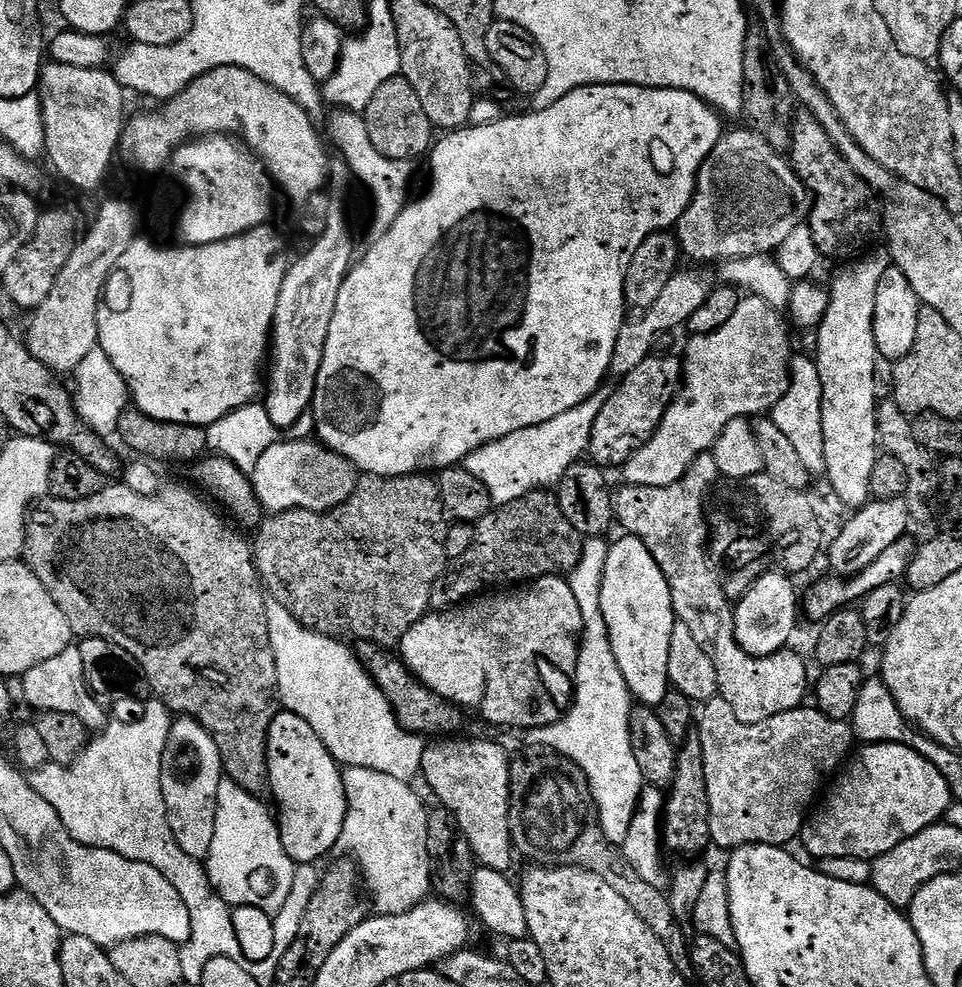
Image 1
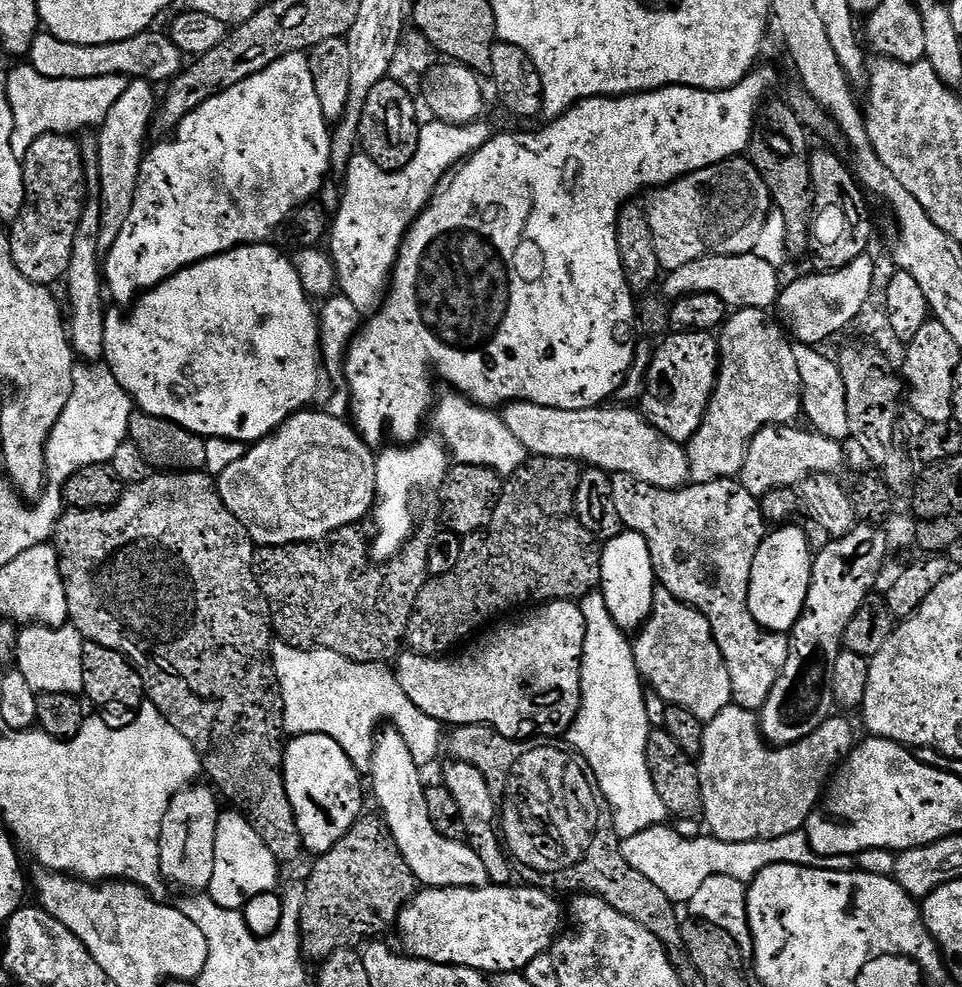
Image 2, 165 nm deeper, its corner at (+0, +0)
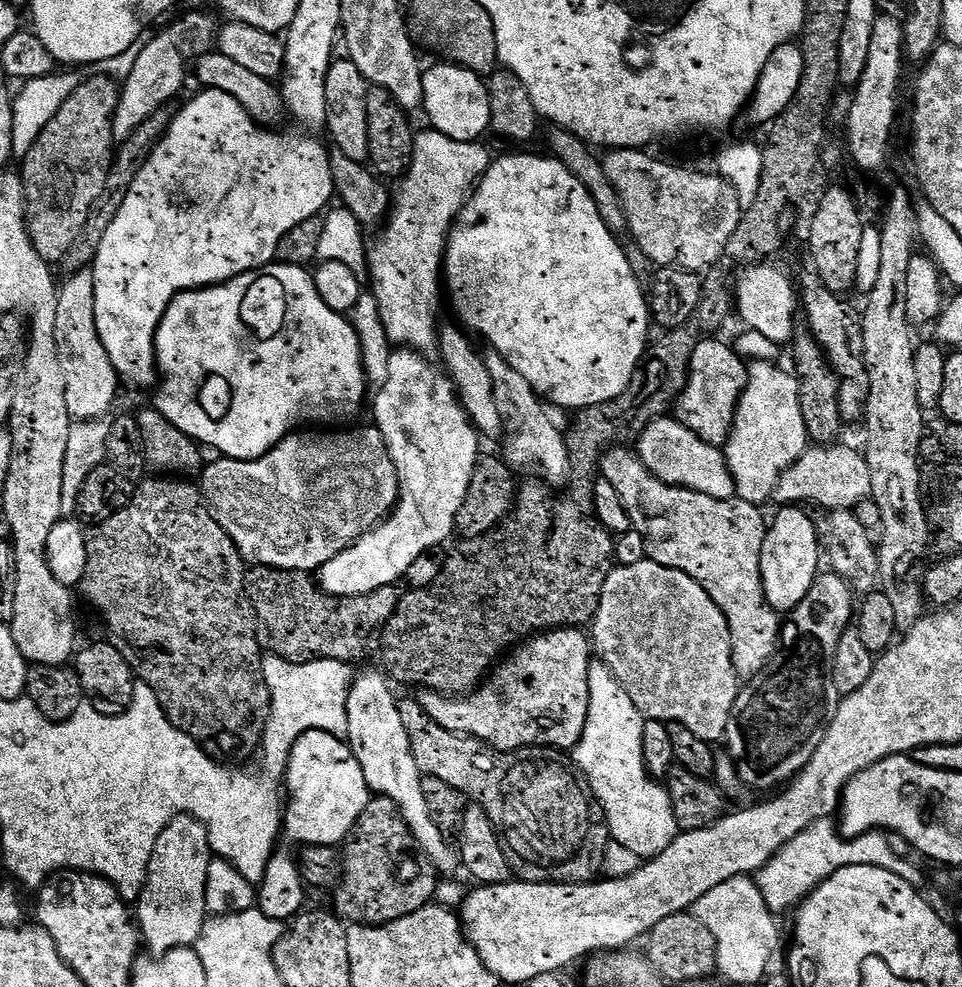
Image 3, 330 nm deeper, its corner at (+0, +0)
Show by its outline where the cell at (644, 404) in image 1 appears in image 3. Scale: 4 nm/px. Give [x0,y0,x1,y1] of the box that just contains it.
[674,338,748,449]

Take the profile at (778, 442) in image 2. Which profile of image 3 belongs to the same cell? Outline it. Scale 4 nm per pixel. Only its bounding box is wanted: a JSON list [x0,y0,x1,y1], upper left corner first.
[775,446,871,510]

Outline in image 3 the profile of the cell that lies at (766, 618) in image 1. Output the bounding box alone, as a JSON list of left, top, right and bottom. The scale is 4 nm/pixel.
[762,506,822,614]

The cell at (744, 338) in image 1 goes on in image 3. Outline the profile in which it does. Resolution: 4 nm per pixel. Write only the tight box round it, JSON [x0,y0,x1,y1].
[722,360,810,506]

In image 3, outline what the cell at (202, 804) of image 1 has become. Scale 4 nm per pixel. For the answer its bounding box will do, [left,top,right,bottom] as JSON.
[134,815,214,958]

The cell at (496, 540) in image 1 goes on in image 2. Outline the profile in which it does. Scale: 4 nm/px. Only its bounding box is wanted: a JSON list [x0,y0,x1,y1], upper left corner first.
[406,455,601,657]

